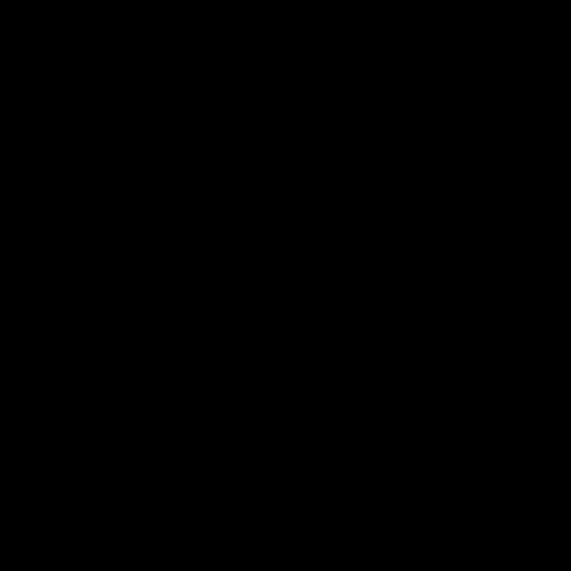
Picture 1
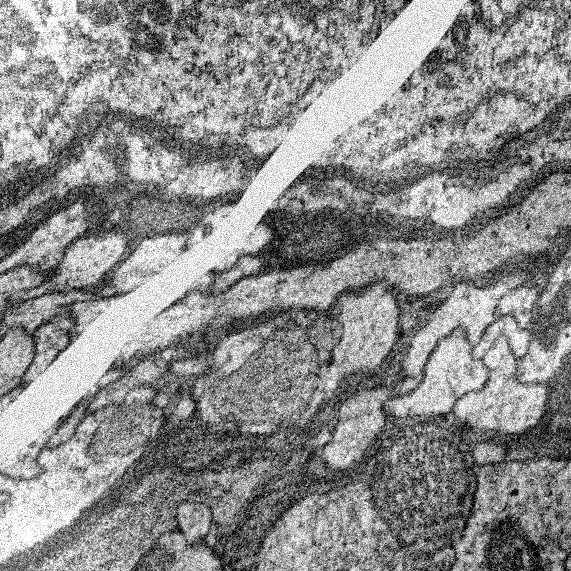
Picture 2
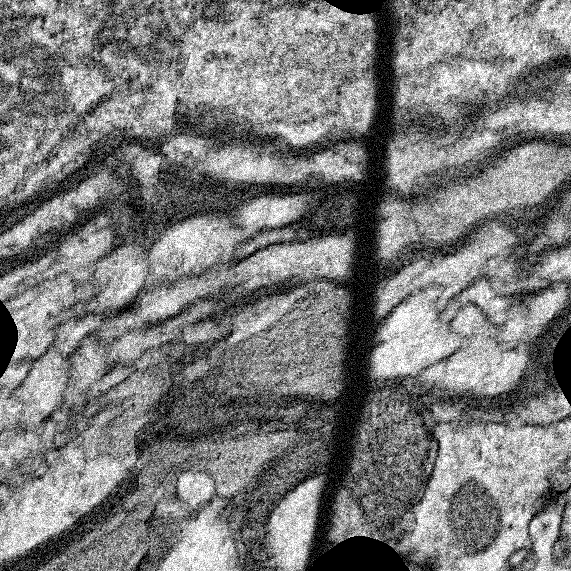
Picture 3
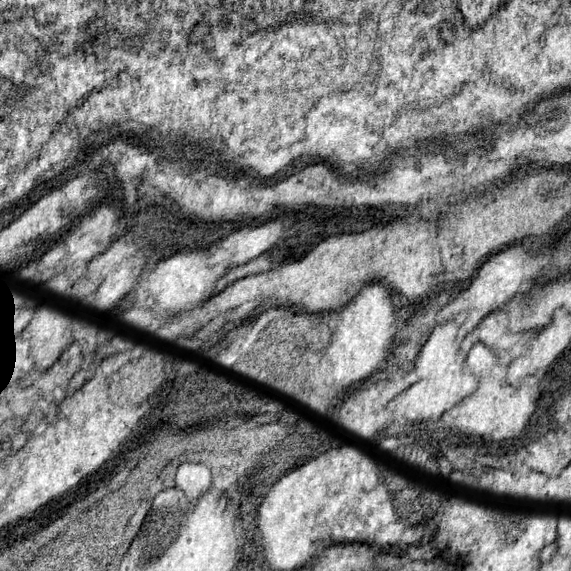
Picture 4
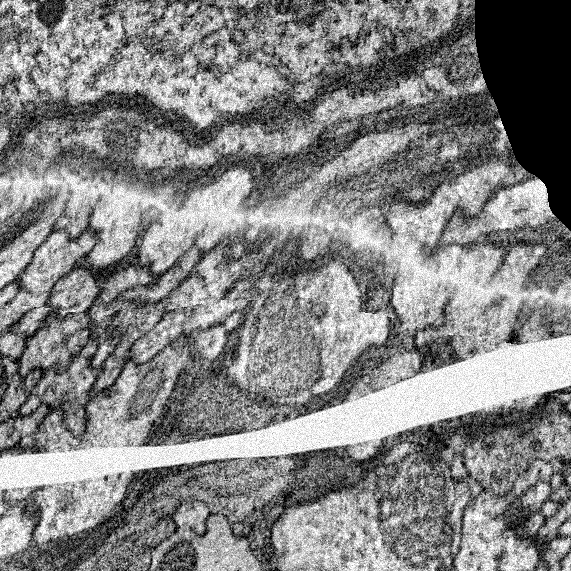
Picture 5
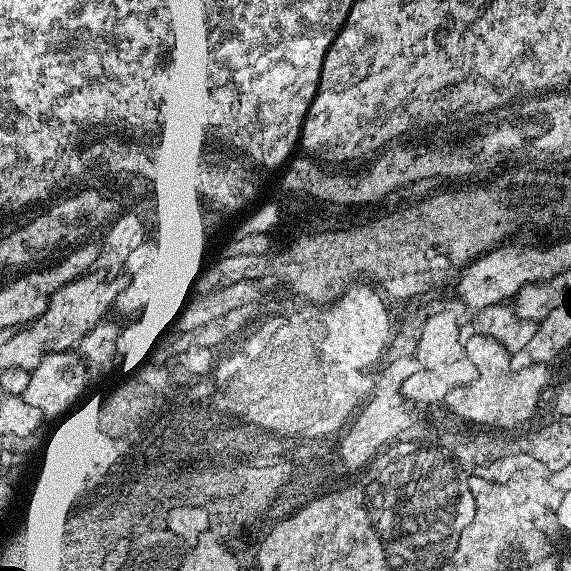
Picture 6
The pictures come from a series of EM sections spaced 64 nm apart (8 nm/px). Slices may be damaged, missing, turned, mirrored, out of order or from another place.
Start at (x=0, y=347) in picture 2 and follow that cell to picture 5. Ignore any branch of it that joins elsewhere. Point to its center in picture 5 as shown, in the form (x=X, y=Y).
(x=53, y=345)

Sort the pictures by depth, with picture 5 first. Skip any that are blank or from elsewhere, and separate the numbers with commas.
5, 6, 4, 3, 2

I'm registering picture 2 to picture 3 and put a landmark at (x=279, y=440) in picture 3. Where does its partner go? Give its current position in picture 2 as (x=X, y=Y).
(x=268, y=468)

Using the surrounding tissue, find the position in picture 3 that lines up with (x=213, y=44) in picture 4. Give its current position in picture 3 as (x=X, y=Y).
(x=231, y=19)

